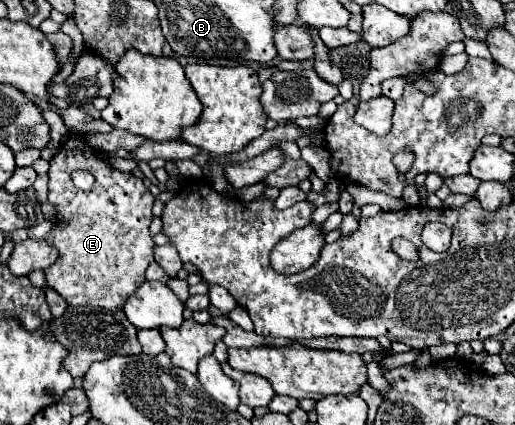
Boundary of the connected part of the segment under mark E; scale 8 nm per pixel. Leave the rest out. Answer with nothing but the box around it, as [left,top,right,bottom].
[44,134,154,308]

